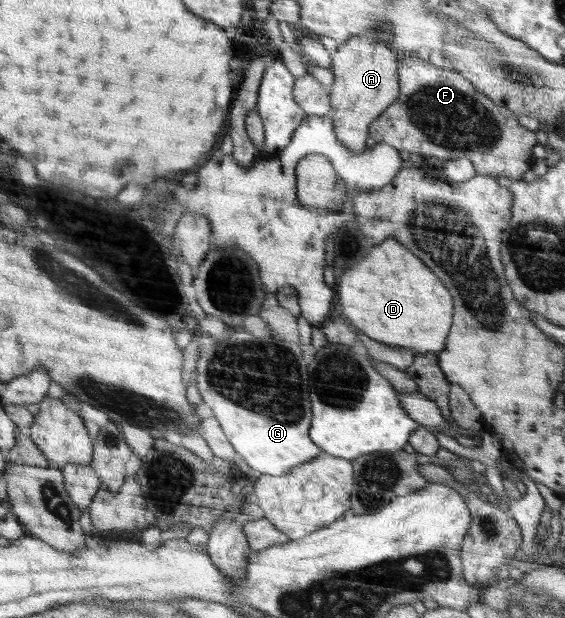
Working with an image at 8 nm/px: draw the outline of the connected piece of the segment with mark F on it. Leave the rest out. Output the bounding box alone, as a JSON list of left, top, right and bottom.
[369,55,538,180]

